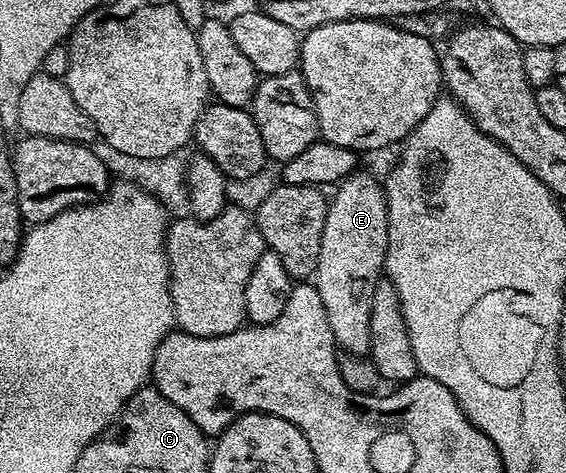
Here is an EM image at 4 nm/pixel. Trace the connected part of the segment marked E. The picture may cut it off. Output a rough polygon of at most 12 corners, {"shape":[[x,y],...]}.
{"shape":[[355,172],[326,207],[312,279],[335,347],[369,355],[388,208]]}

